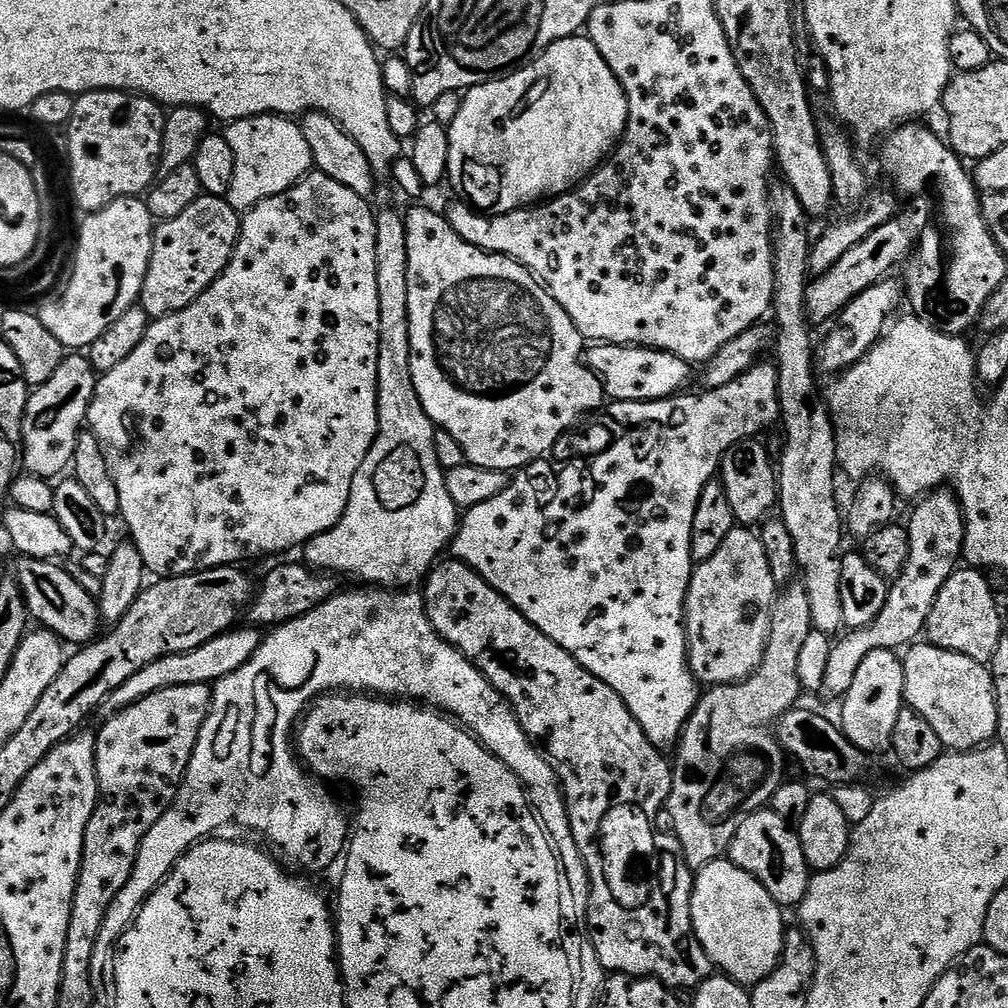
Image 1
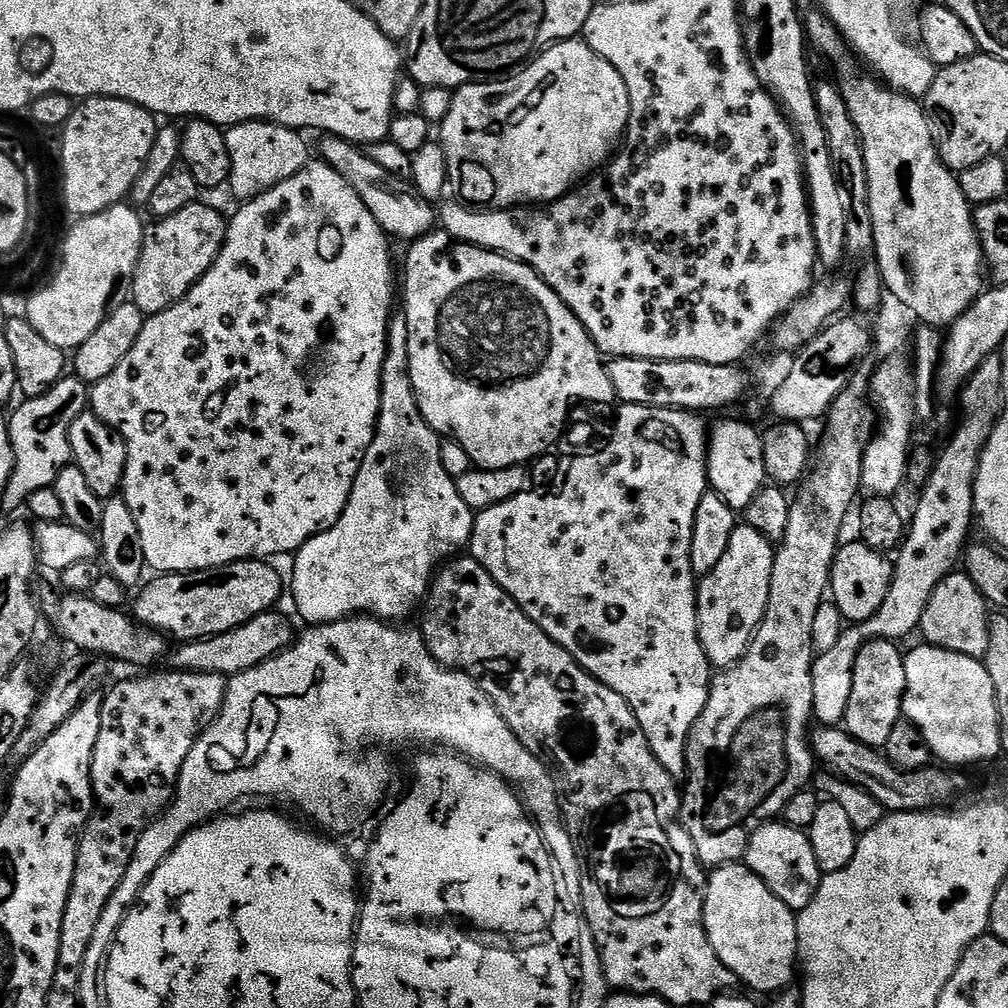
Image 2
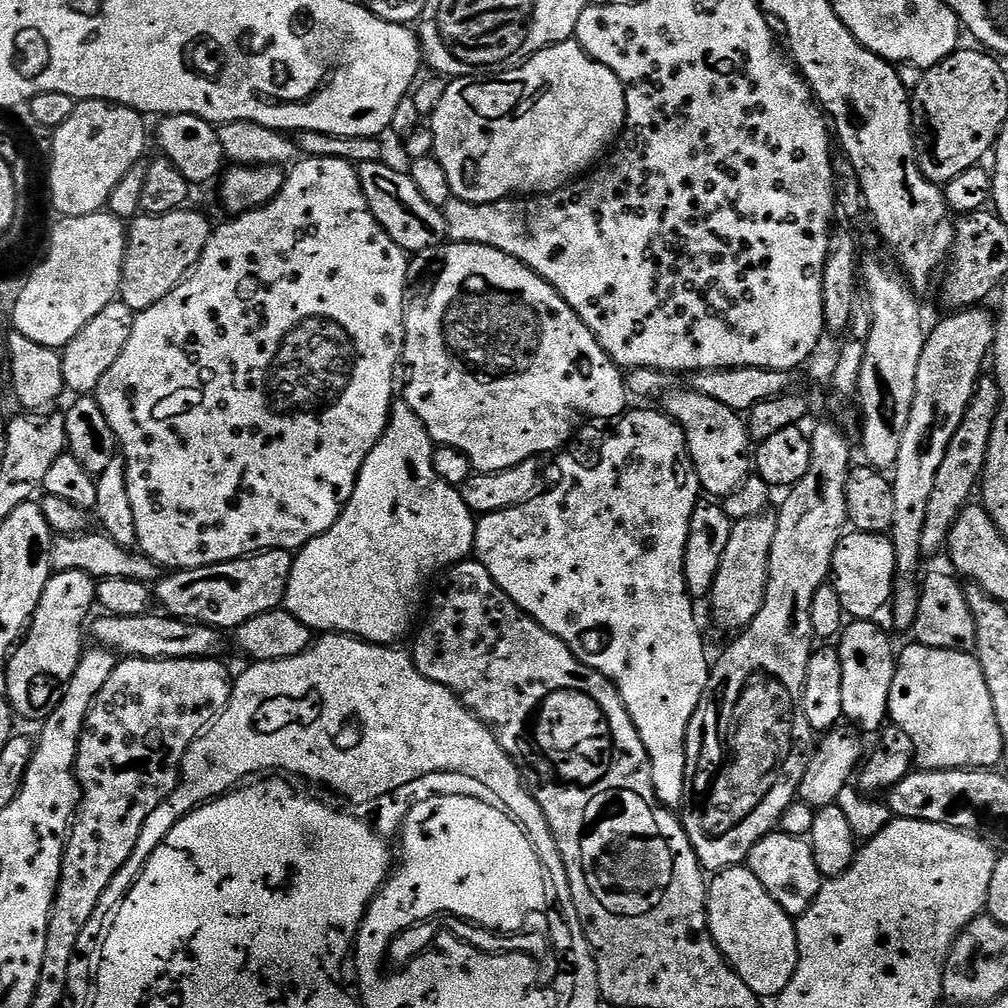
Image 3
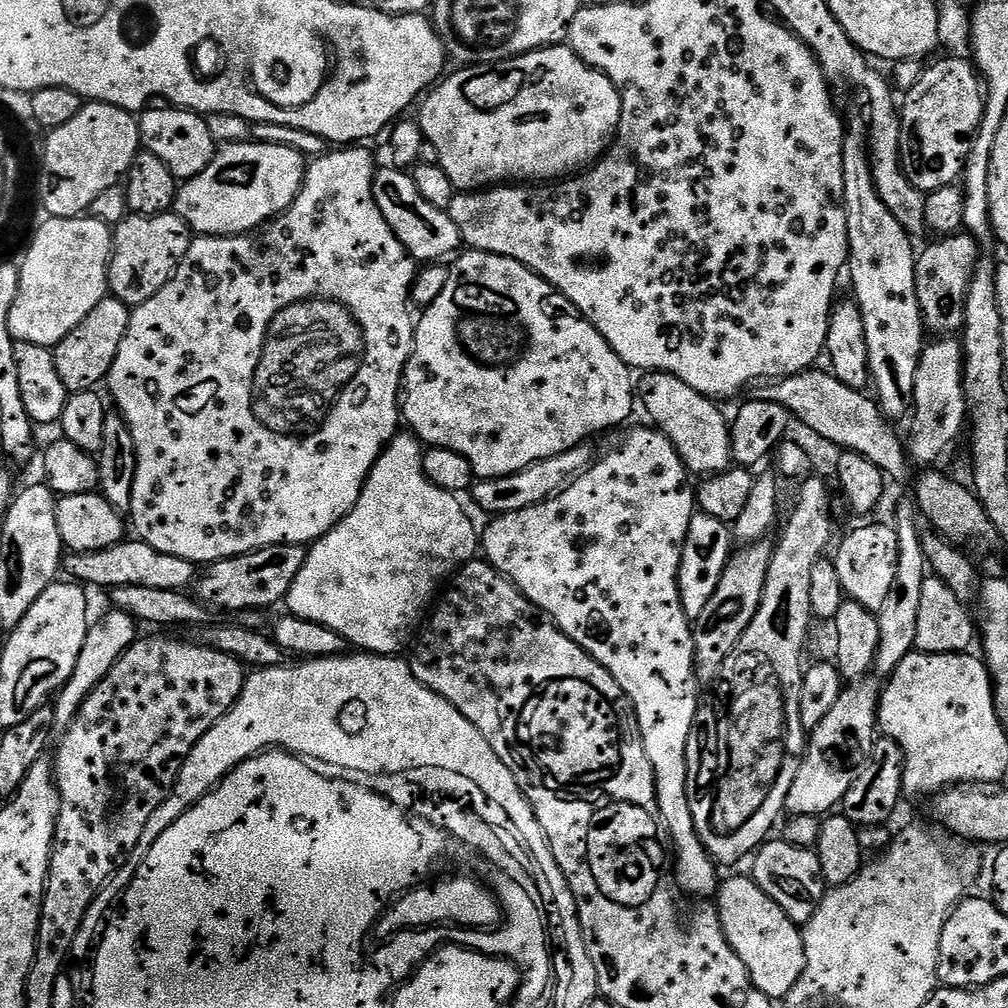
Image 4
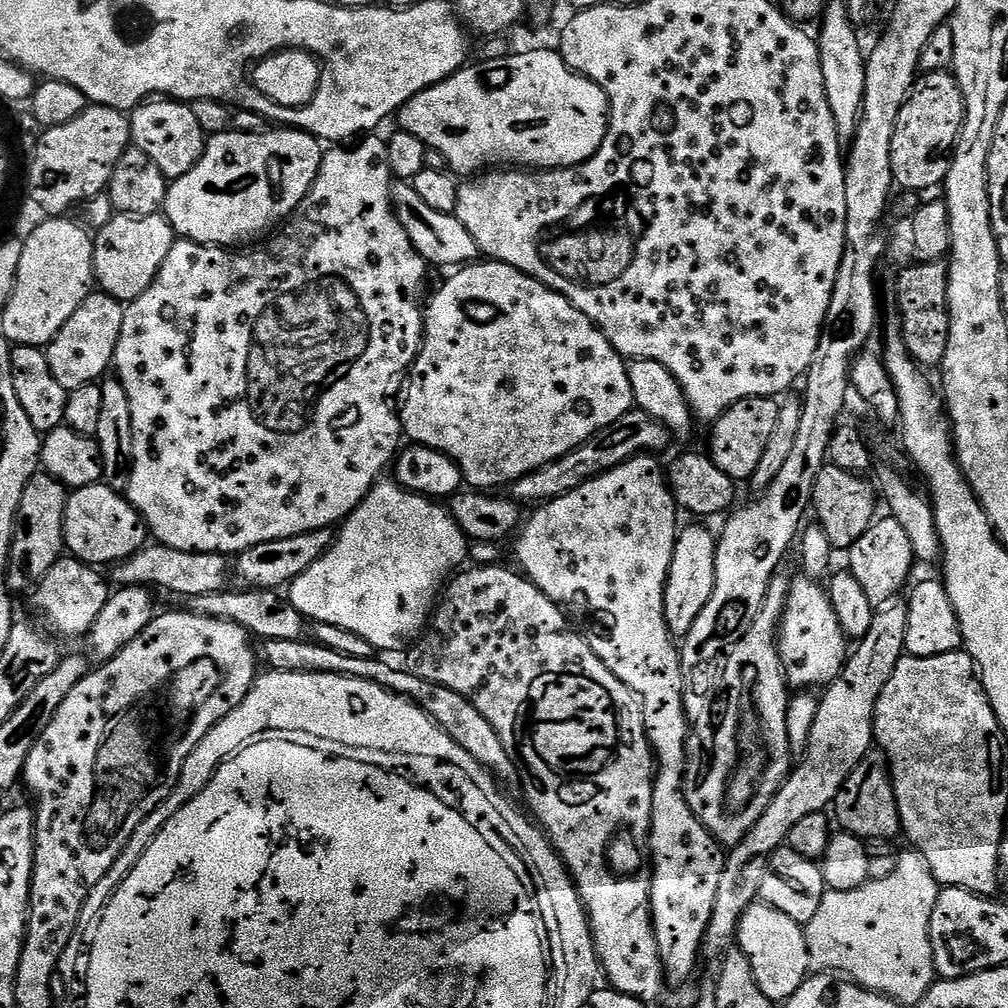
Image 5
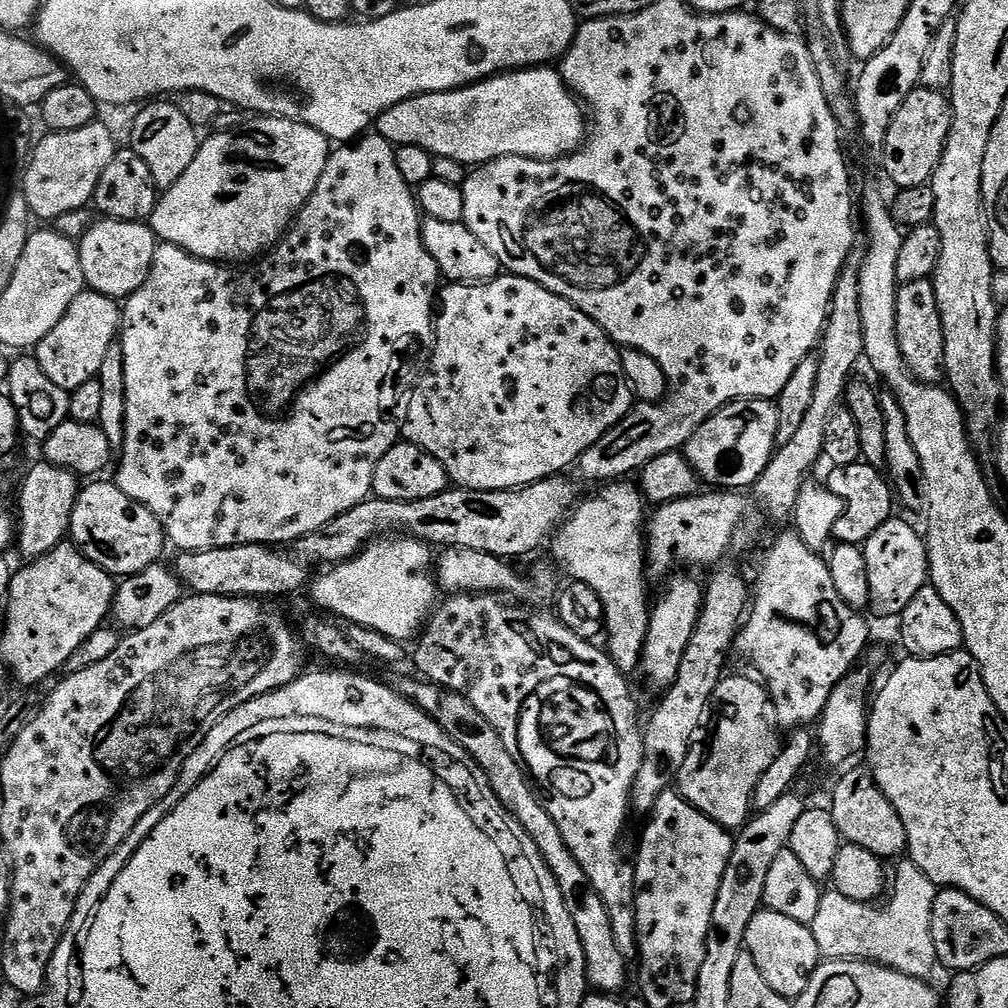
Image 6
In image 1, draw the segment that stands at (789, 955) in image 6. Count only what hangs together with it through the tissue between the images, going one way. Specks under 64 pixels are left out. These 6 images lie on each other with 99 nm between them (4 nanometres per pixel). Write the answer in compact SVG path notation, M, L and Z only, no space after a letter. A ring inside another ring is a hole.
M727 858L713 860L695 873L692 882L692 932L706 950L713 965L737 984L758 985L780 965L780 959L784 957L786 935L783 915L785 913L774 902L766 886L762 886L762 882L755 880L749 872Z

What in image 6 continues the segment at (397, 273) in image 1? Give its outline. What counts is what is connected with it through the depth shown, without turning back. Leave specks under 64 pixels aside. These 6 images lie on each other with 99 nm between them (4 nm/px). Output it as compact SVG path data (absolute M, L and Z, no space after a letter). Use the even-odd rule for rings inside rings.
M393 534L387 538L373 540L359 556L345 560L343 564L329 567L325 576L311 581L312 600L325 613L339 618L348 624L361 624L364 628L374 630L391 640L408 642L425 627L430 613L433 611L432 599L438 593L438 584L434 579L434 552L423 540L407 534Z

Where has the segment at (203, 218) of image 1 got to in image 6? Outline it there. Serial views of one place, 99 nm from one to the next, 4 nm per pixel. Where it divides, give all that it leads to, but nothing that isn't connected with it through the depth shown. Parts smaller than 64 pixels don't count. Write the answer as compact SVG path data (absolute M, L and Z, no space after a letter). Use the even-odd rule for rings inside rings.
M100 218L79 237L84 283L91 291L113 298L127 298L144 285L154 262L158 237L147 223L138 220Z

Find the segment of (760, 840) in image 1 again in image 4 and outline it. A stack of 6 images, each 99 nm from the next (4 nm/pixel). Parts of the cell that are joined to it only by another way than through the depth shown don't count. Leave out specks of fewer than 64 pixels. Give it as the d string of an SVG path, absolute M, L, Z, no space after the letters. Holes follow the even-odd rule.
M772 838L760 845L751 864L750 875L755 880L757 886L774 902L778 902L778 906L782 911L798 926L807 924L808 919L818 910L818 906L822 902L826 891L820 858L816 855L815 851L810 848L790 846L790 842L786 842L782 838Z

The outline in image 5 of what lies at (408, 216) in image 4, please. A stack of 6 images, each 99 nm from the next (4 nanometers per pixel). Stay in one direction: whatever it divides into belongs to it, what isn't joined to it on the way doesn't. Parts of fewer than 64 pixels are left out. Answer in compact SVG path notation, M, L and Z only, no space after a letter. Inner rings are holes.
M393 183L392 207L396 210L398 222L402 222L402 230L410 234L410 242L414 242L418 254L429 265L441 264L447 270L452 270L473 263L481 255L478 242L459 218L455 214L438 214L438 210L430 210L430 206L426 206L426 202L414 194L411 183Z

